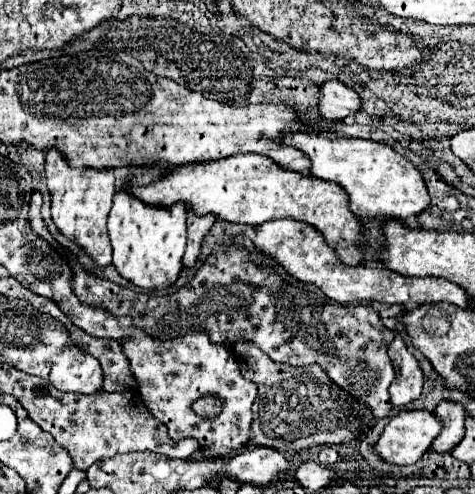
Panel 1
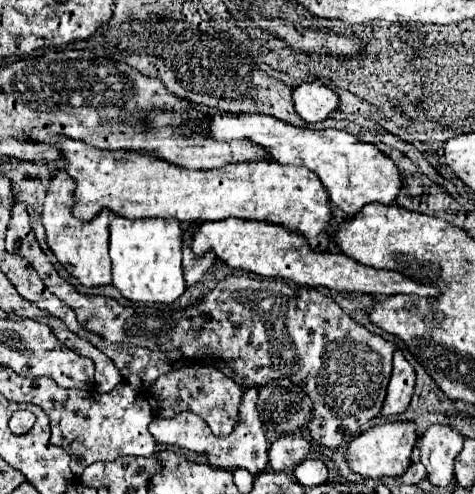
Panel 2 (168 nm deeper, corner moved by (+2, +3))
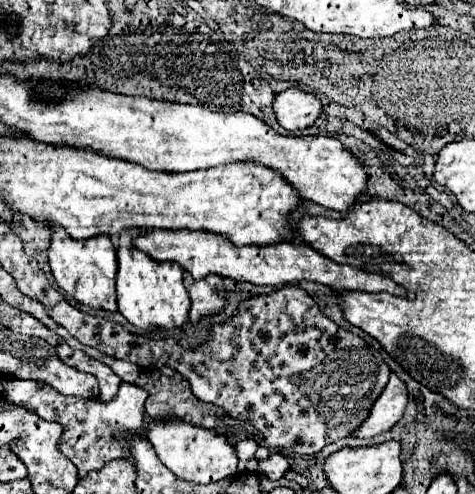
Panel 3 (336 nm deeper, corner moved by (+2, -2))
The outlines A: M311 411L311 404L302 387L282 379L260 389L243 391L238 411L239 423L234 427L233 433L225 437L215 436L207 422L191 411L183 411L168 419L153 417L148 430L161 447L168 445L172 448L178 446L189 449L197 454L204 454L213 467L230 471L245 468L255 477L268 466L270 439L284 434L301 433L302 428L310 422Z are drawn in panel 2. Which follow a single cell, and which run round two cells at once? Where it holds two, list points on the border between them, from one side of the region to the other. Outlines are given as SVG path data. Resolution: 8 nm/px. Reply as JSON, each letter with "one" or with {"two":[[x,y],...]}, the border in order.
{"A":{"two":[[258,389],[256,408],[265,434],[269,439]]}}

